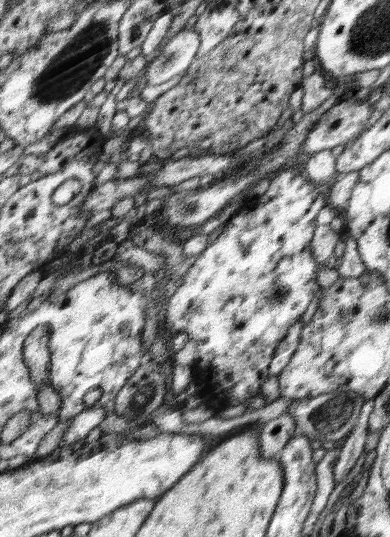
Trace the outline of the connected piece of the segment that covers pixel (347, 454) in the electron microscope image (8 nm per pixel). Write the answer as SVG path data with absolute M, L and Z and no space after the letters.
M374 398L363 401L361 405L361 410L357 419L357 422L352 428L352 432L348 435L348 438L344 441L342 445L340 456L334 463L333 476L335 485L340 483L352 468L360 459L362 452L364 452L364 447L366 444L366 438L369 434L368 422L370 413L374 407Z

